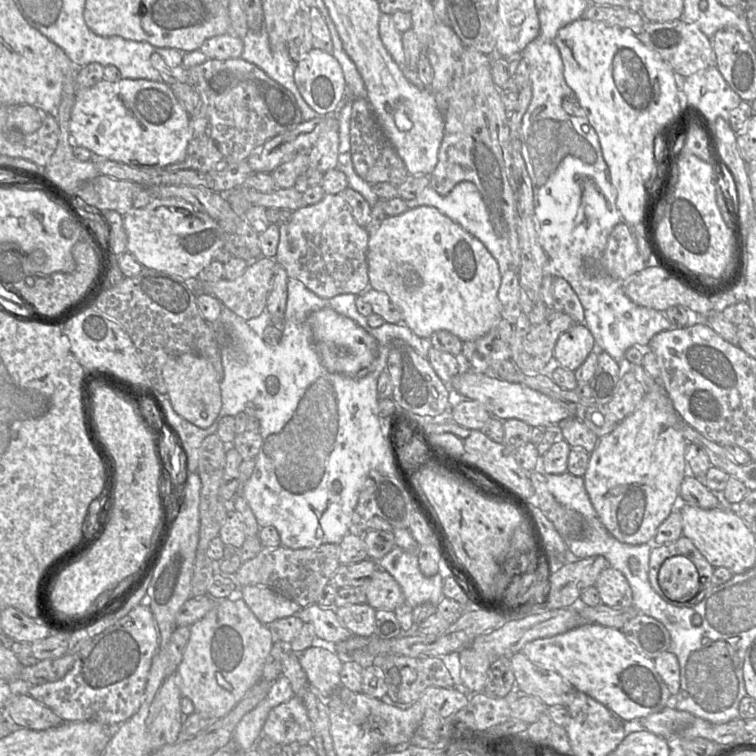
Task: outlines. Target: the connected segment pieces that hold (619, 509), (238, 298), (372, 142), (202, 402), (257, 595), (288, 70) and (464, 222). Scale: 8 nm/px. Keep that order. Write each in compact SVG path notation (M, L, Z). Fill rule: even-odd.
M649 347L643 349L644 356L642 365L648 372L648 374L655 380L655 390L652 390L651 392L645 394L640 405L631 414L629 414L624 420L618 423L618 425L612 432L599 439L595 449L590 453L588 467L583 476L585 489L602 524L605 526L607 531L619 542L630 545L640 545L652 542L659 525L674 510L674 503L676 498L679 496L680 486L685 477L685 448L687 443L691 443L687 442L680 432L678 432L674 427L670 426L670 415L678 413L673 407L673 404L660 380L660 369L655 353Z
M261 257L249 263L240 277L234 280L222 278L215 282L200 282L204 293L216 297L237 316L249 320L267 310L267 299L271 292L276 261Z
M367 98L352 101L349 128L351 159L356 173L369 184L389 182L401 184L409 175L403 160L384 134Z
M197 354L175 355L165 362L162 375L174 411L199 428L211 426L219 416L222 405L220 382L212 363Z
M244 586L241 588L241 593L246 605L264 625L297 615L301 609L293 600L264 586Z
M263 25L260 30L249 29L243 40L241 58L263 70L271 79L290 91L300 110L302 121L315 118L318 114L305 102L294 81L294 62L286 50L272 50L268 34Z
M461 181L450 191L448 195L439 195L430 185L427 186L416 198L405 200L408 209L418 206L432 206L438 209L442 214L449 217L453 222L459 224L465 231L478 239L495 258L498 263L499 272L501 275L511 269L511 255L509 250L502 246L500 240L497 238L492 224L490 222L489 214L485 203L476 188L476 186L469 181Z

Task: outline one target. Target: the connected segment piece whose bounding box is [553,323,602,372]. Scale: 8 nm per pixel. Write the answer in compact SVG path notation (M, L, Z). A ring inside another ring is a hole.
M575 323L559 336L553 350L553 358L559 366L574 372L592 351L598 355L602 352L587 326Z

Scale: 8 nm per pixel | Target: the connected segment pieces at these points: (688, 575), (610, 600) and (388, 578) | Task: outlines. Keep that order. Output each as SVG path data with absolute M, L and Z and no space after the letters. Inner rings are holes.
M677 555L663 562L658 573L658 583L669 599L687 602L698 593L699 574L692 561Z
M610 566L605 568L599 574L595 586L602 604L615 609L633 606L630 585L619 570Z
M377 569L363 587L366 603L375 610L394 611L405 602L404 595L397 581L385 570Z

